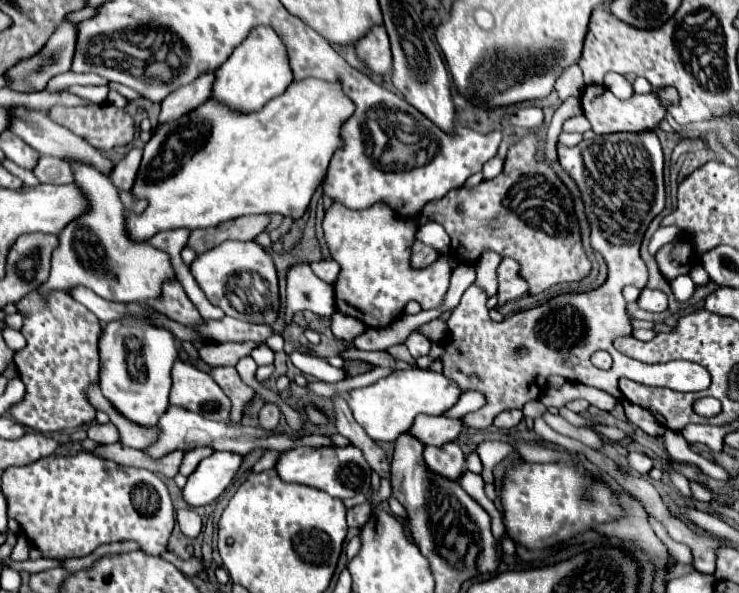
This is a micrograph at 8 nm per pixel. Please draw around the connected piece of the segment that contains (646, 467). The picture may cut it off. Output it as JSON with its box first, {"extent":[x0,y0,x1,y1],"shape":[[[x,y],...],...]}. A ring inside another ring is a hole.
{"extent":[628,452,652,474],"shape":[[[630,452],[628,454],[628,462],[630,462],[630,468],[642,472],[642,474],[648,474],[652,470],[652,460],[640,452]]]}

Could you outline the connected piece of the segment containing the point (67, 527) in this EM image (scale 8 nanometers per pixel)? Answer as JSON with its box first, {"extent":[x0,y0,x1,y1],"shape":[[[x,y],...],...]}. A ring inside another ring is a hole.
{"extent":[2,450,176,558],"shape":[[[80,450],[74,456],[56,456],[50,454],[46,458],[36,460],[36,464],[6,468],[2,474],[2,494],[8,504],[8,518],[14,518],[28,542],[34,544],[44,558],[72,558],[86,556],[102,544],[116,540],[134,540],[148,554],[166,552],[168,538],[176,524],[172,500],[164,482],[150,470],[126,468],[90,452]]]}

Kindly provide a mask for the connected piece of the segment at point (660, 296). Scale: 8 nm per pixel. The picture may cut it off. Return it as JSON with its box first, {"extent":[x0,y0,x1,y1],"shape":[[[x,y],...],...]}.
{"extent":[638,288,668,312],"shape":[[[644,288],[641,291],[640,298],[638,298],[638,306],[642,310],[648,310],[648,312],[664,312],[668,308],[668,302],[666,302],[666,294],[660,292],[660,290],[650,290],[650,288]]]}

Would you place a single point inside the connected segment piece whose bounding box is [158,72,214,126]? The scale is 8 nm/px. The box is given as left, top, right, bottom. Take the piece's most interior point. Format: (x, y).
(185, 99)

